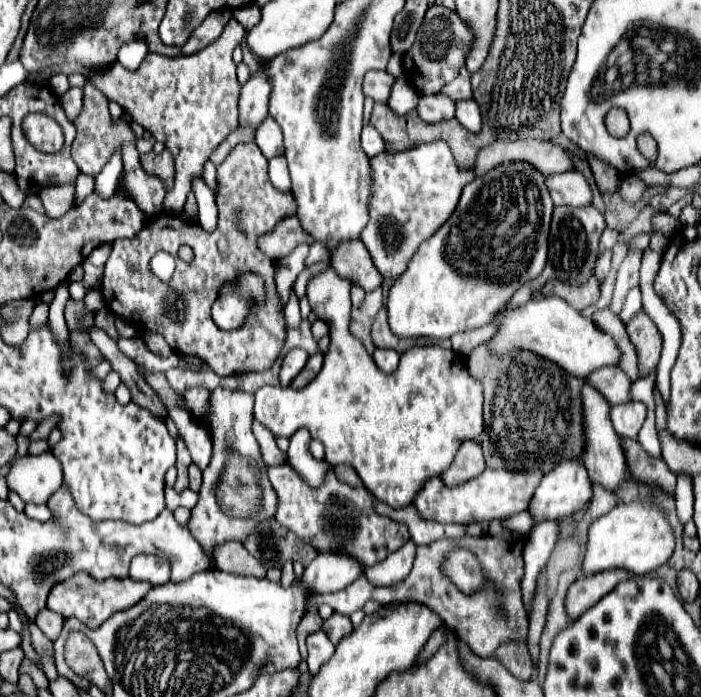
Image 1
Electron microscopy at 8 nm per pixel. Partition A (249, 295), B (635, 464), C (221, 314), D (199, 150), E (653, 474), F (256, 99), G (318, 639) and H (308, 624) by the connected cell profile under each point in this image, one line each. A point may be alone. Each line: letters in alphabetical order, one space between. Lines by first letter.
A C
B E
D
F
G
H

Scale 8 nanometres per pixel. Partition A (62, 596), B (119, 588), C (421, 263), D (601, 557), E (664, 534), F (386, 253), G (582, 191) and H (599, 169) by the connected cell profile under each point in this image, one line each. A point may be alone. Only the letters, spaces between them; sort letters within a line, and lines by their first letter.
A B
C
D E
F
G
H

